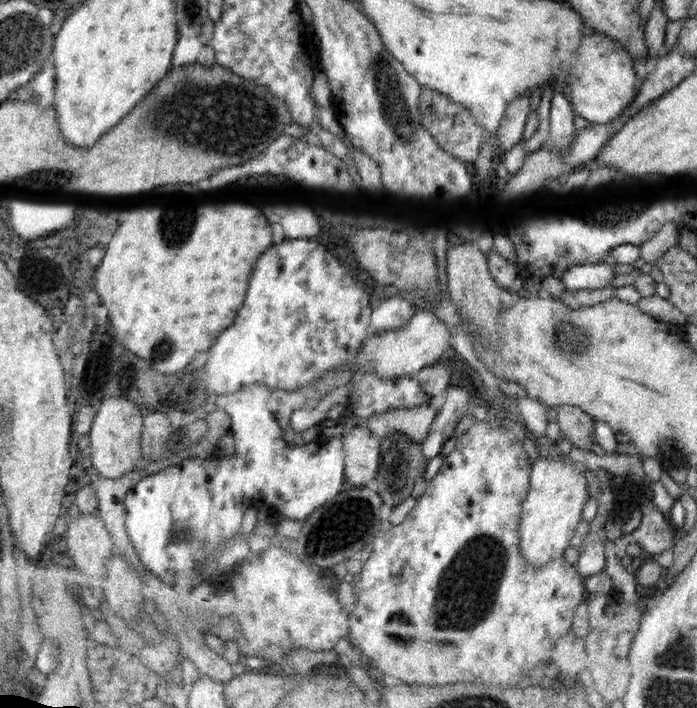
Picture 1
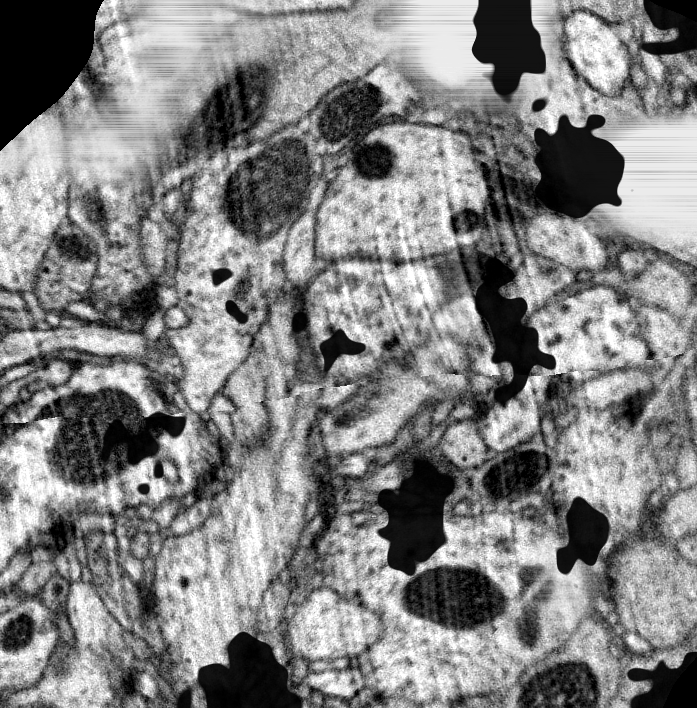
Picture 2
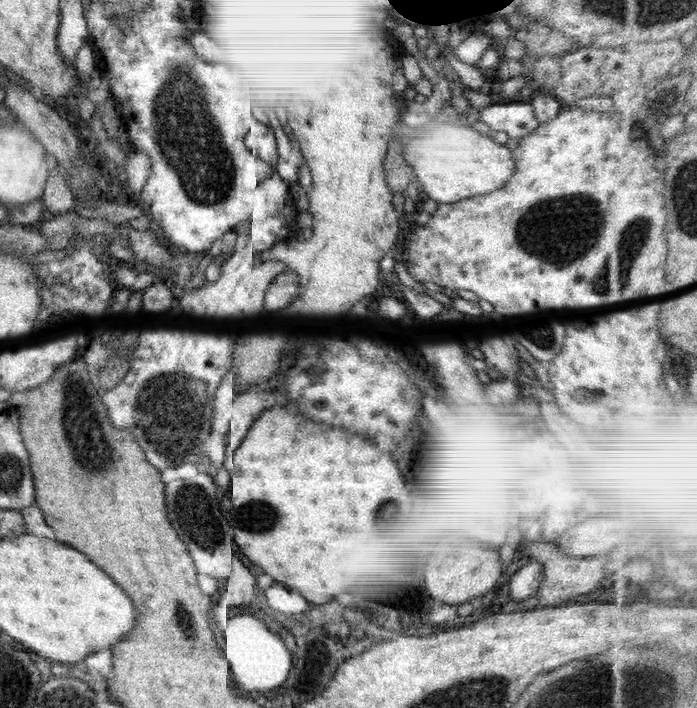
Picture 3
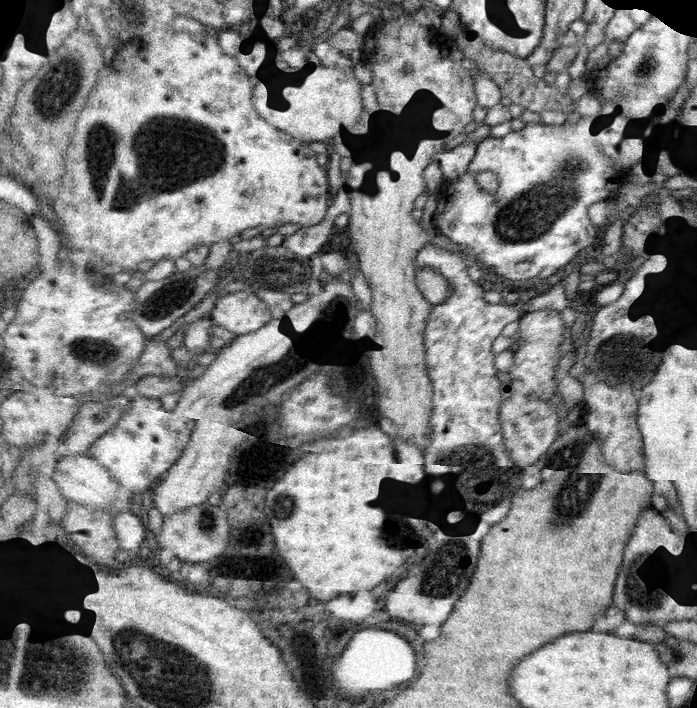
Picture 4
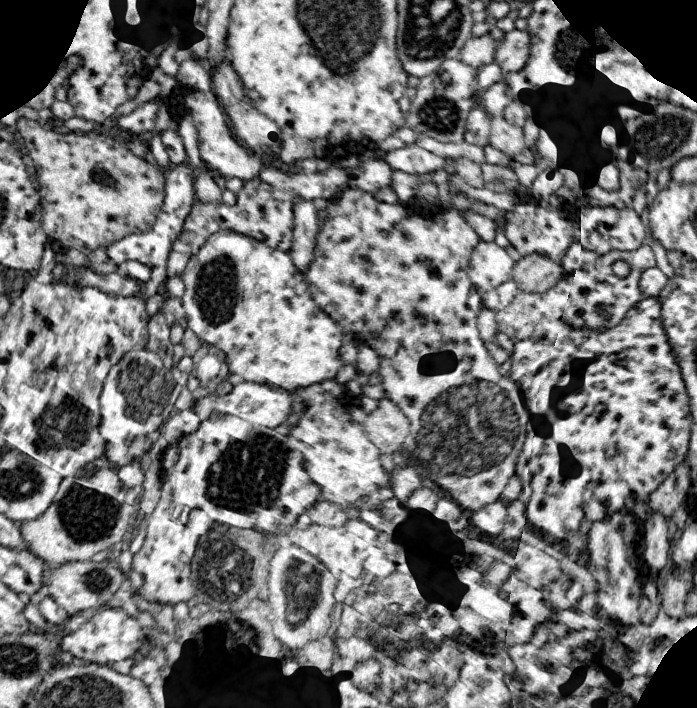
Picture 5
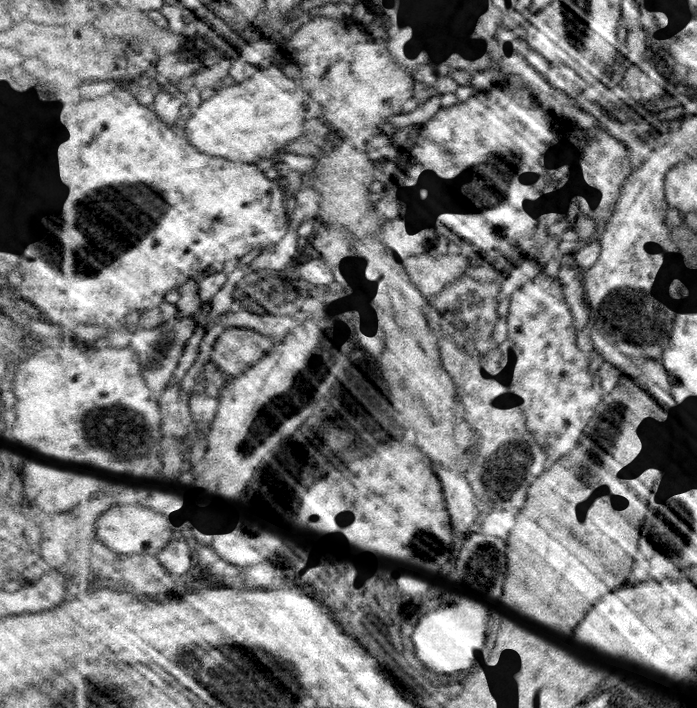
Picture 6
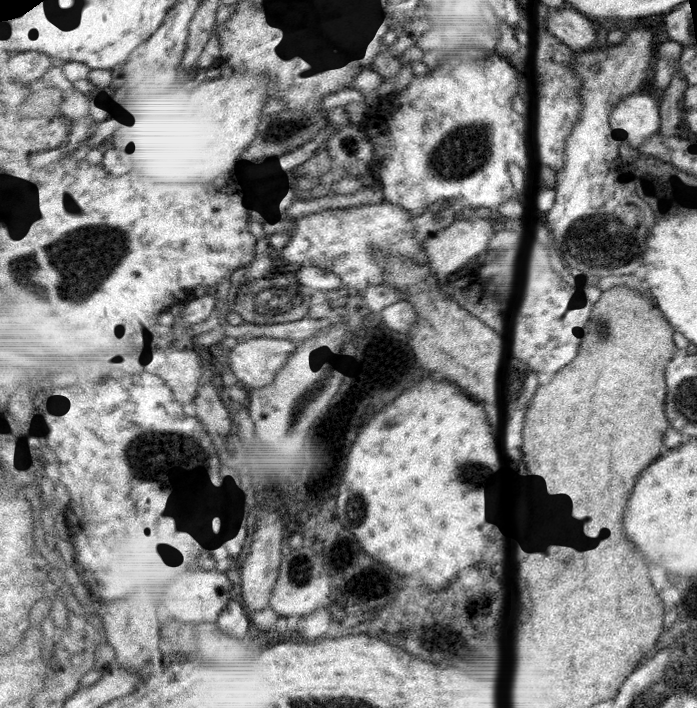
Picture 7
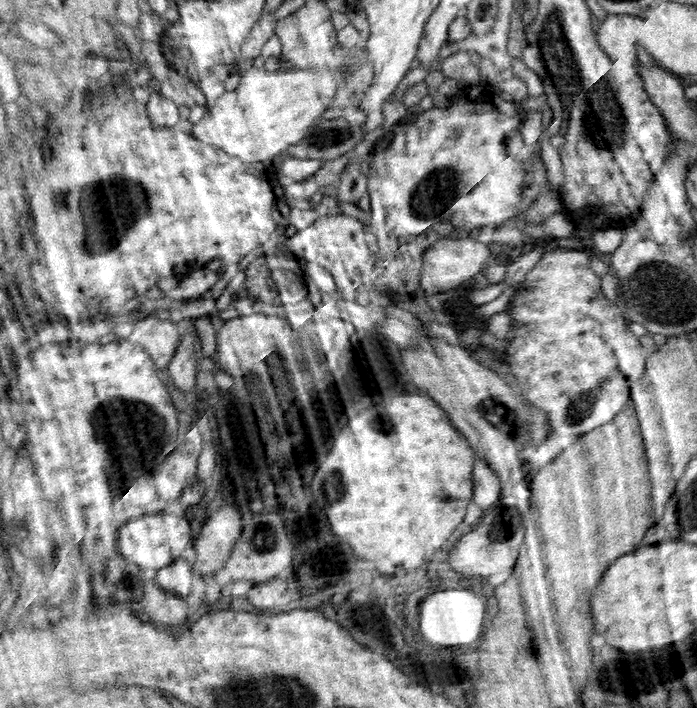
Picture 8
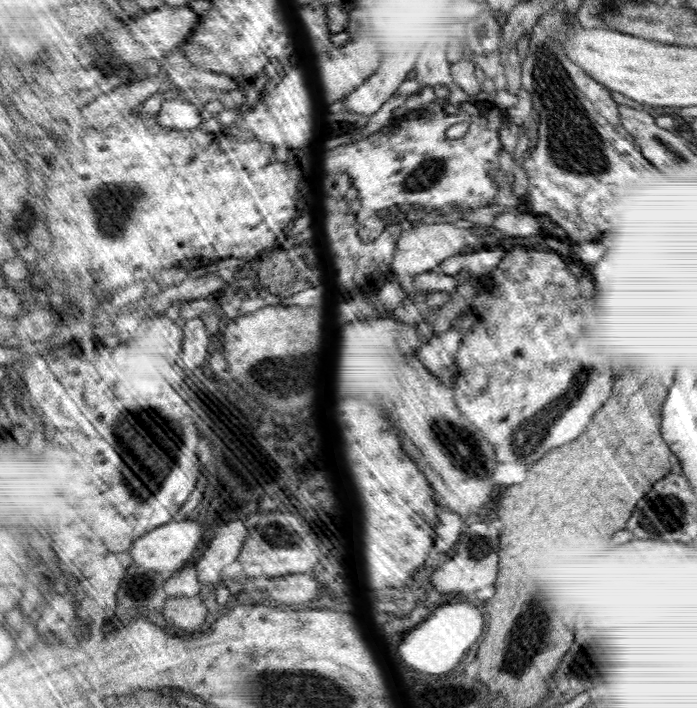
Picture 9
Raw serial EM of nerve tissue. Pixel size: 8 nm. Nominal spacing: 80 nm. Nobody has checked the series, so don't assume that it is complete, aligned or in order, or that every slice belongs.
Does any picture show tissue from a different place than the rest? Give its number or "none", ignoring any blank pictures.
5

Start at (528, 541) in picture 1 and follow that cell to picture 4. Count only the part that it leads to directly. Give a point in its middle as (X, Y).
(313, 105)

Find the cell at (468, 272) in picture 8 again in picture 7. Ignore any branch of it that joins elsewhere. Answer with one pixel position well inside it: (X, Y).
(455, 247)

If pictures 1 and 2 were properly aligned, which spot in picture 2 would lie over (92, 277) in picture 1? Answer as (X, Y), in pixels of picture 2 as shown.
(469, 132)

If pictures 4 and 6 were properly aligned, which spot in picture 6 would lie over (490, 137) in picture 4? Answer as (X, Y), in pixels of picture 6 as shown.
(436, 108)

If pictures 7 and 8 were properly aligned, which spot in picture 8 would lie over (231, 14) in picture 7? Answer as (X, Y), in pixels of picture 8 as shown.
(300, 17)

